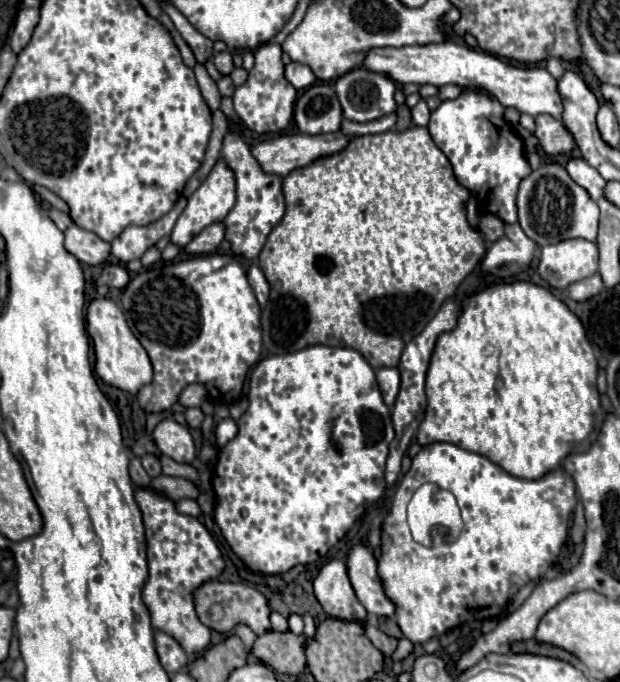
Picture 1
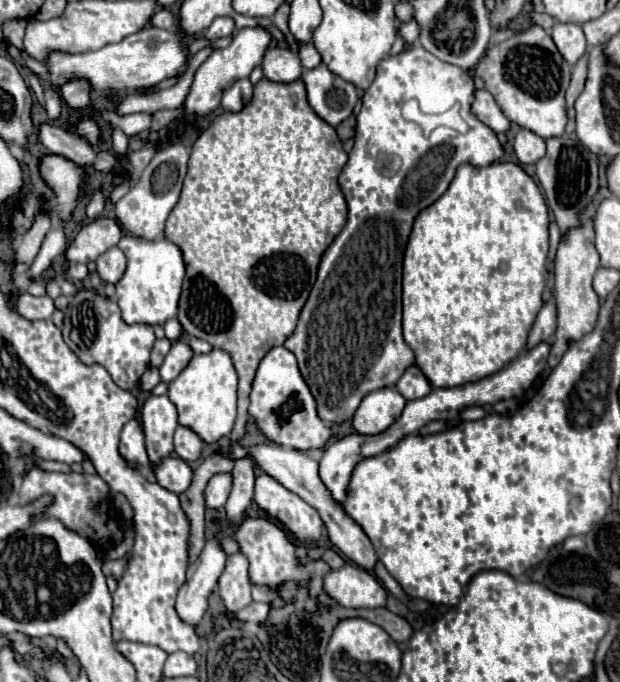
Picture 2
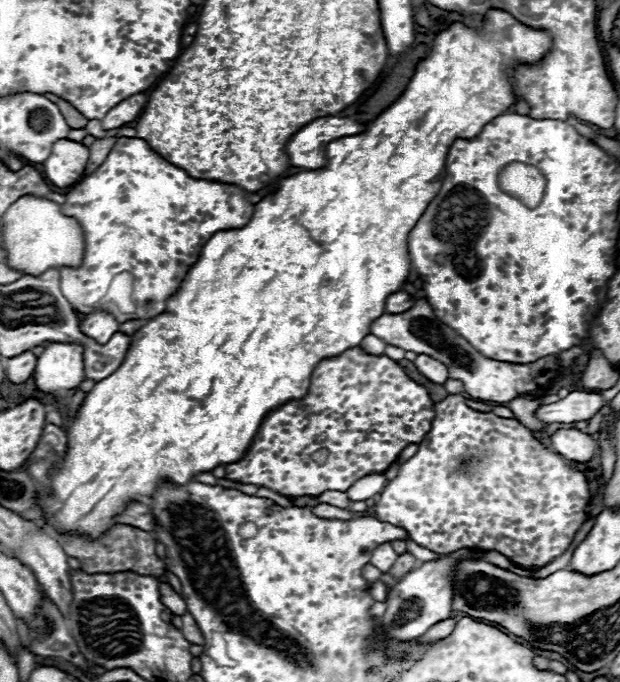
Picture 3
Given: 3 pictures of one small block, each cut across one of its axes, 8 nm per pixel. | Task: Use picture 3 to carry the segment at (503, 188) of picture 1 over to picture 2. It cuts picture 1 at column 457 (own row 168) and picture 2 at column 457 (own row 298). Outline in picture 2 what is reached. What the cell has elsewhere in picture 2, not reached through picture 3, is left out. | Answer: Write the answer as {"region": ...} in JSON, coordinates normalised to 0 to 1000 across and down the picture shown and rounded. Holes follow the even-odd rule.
{"region":[[[671,65],[648,73],[642,82],[610,91],[606,114],[584,141],[584,173],[581,167],[574,170],[571,217],[545,261],[545,273],[561,299],[561,323],[519,372],[513,408],[484,457],[481,478],[458,501],[458,510],[481,525],[481,540],[500,575],[506,575],[513,610],[519,610],[526,622],[565,616],[594,575],[635,566],[648,545],[668,534],[668,519],[648,496],[648,378],[668,320],[681,305],[694,302],[719,282],[742,240],[787,243],[810,232],[810,211],[800,196],[758,167],[761,138],[765,120],[752,103],[706,88]],[[732,167],[752,179],[755,188],[748,196],[729,191],[723,182],[723,173],[729,179]],[[690,170],[719,173],[719,185],[697,188],[687,196],[684,173]]]}

